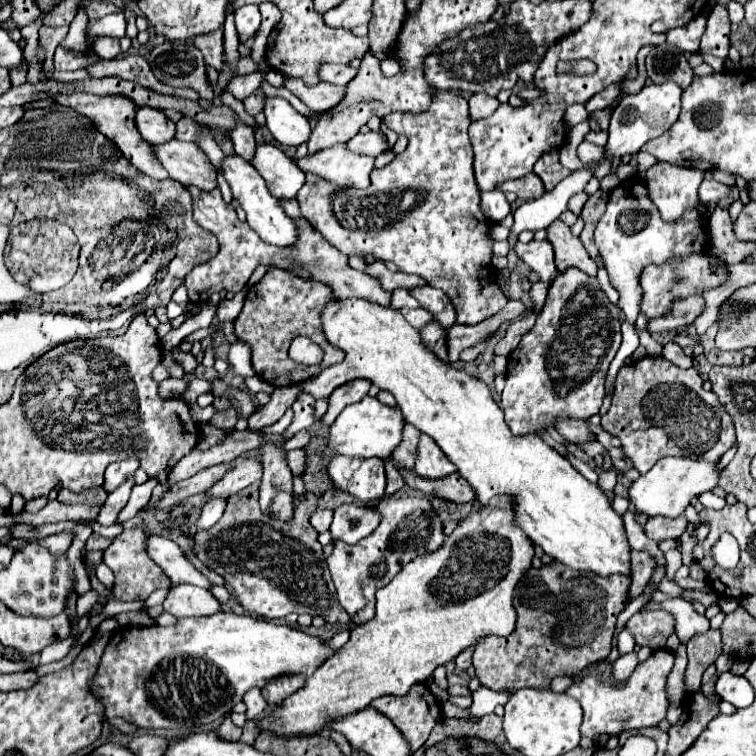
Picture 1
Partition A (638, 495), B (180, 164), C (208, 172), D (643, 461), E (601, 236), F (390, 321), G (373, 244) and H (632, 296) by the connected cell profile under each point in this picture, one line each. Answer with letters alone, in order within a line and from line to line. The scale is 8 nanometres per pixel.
A
B C
D
E H
F
G

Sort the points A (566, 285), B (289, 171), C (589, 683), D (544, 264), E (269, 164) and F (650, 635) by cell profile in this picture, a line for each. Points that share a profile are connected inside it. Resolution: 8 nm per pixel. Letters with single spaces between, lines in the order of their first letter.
A
B E
C
D
F

